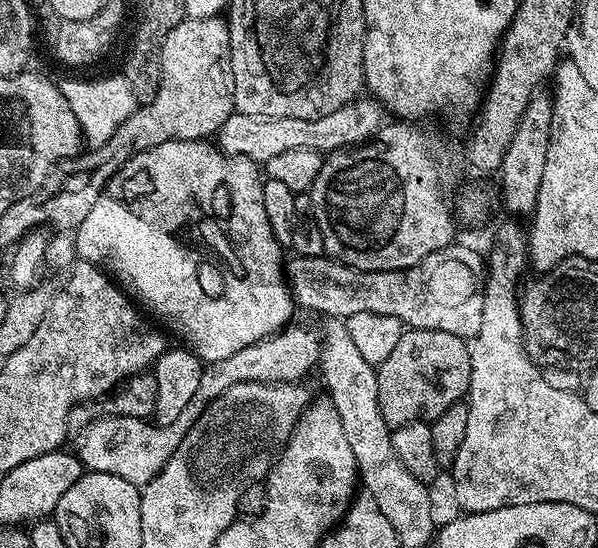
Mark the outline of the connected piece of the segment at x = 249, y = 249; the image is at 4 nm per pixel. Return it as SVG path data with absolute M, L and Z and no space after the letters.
M206 139L170 140L129 158L129 162L125 162L125 166L121 166L117 174L113 174L105 190L101 190L97 202L93 202L93 210L85 214L85 222L81 222L73 232L76 257L84 264L100 268L127 293L128 297L138 301L148 313L151 311L153 315L160 316L204 365L221 362L221 358L229 358L229 354L237 354L237 350L245 350L245 346L253 346L253 342L264 340L266 336L272 336L275 332L282 332L292 323L291 308L293 309L291 290L285 279L284 249L276 240L268 219L265 218L264 177L261 175L260 165L244 156L228 154L214 147L211 149L207 144L210 143Z

